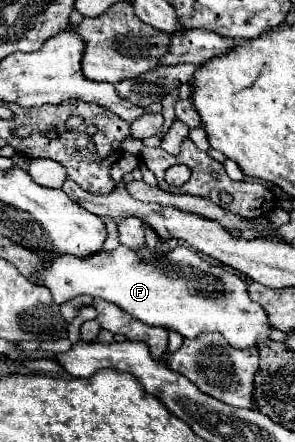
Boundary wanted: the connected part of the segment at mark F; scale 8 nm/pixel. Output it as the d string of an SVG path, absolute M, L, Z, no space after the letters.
M119 245L113 251L99 251L89 259L57 255L39 269L39 277L59 305L81 295L105 299L147 325L165 327L189 339L201 333L221 333L233 349L243 351L259 347L259 341L271 337L269 315L265 315L259 303L249 299L247 279L207 263L183 245L171 251L149 249L147 245L133 251Z

